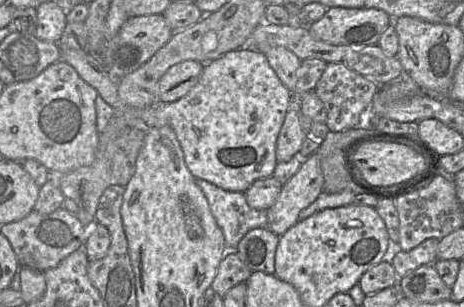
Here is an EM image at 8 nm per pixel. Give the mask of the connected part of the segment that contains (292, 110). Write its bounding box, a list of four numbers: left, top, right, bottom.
[276,97,303,162]

